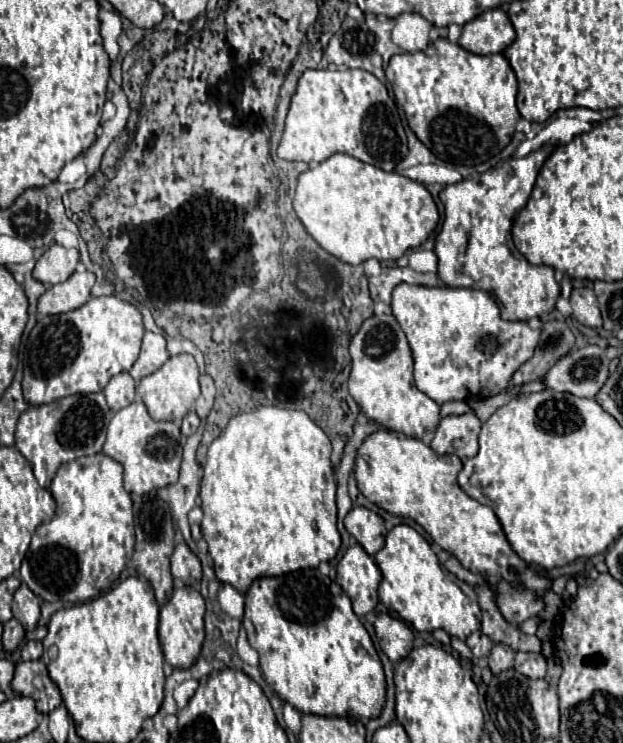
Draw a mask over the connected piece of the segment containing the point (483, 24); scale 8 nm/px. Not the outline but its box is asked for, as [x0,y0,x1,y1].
[459,8,515,54]

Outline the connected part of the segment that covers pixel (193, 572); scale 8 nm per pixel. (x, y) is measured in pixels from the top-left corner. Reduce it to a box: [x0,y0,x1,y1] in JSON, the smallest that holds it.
[171,544,201,586]

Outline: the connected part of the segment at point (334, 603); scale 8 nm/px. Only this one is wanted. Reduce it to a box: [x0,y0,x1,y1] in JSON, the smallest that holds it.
[243,570,385,718]

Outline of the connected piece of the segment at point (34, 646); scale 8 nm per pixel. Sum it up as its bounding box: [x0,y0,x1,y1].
[21,640,43,660]

